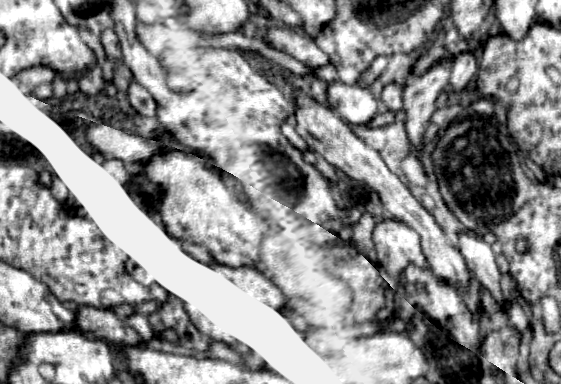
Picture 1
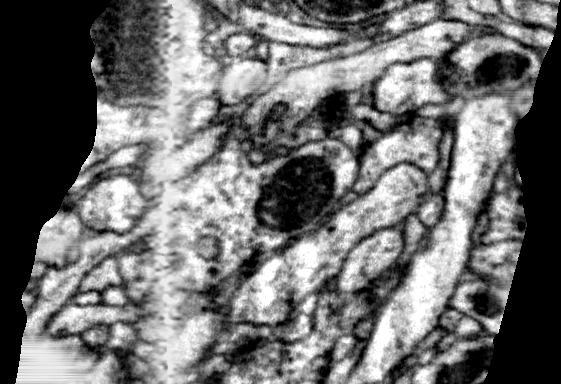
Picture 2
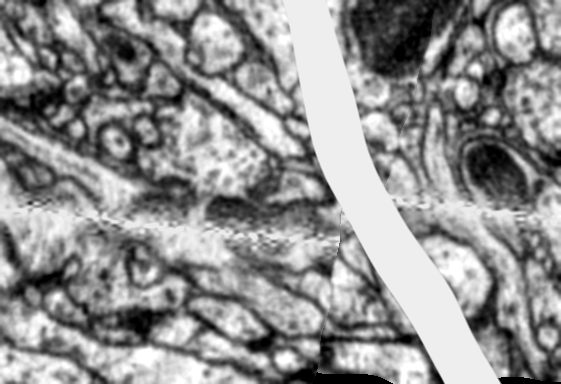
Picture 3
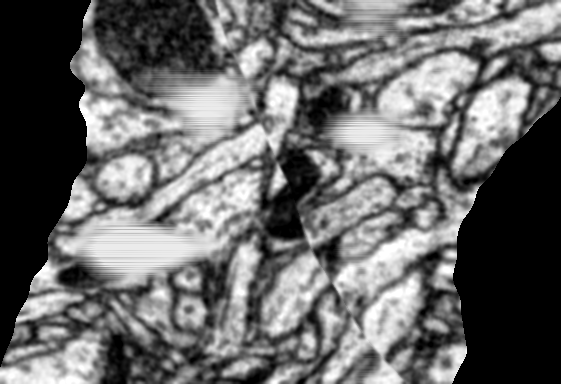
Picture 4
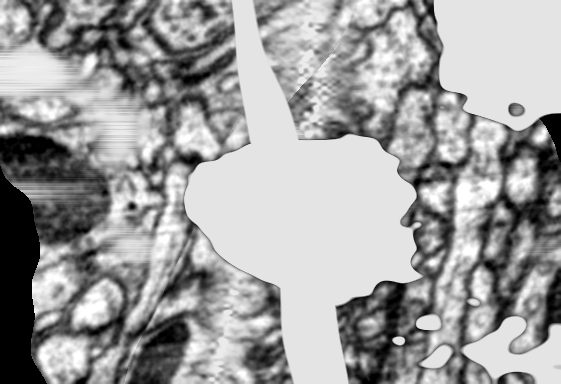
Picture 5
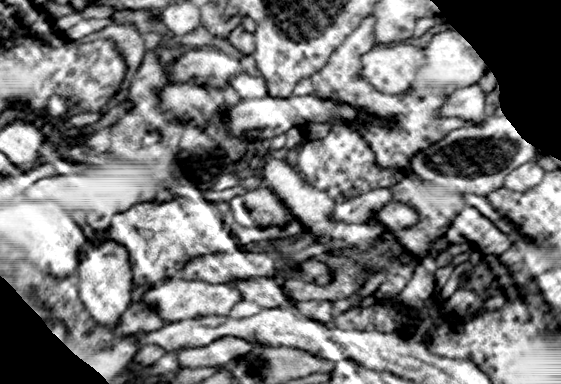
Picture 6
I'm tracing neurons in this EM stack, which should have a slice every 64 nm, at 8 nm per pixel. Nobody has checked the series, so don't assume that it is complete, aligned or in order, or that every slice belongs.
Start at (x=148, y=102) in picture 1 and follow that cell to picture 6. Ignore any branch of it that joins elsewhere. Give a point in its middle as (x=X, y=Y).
(x=395, y=216)

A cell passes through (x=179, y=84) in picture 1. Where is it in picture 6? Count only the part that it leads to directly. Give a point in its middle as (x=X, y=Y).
(x=360, y=209)

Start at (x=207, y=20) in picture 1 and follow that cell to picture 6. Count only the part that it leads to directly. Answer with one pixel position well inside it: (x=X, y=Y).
(x=389, y=68)

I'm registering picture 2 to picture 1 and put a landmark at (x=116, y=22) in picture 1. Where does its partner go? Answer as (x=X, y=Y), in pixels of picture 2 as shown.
(x=83, y=326)

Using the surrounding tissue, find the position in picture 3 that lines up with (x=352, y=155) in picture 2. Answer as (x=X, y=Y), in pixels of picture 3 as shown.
(x=314, y=263)

